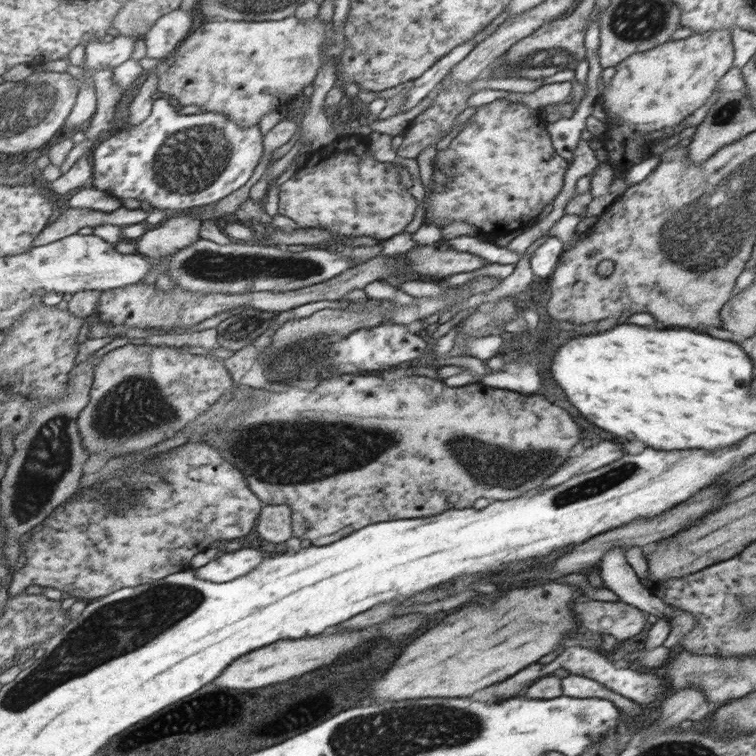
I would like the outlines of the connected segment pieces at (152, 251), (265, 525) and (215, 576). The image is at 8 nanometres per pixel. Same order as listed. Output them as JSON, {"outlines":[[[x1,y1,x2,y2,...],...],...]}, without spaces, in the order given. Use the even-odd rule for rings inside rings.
{"outlines":[[[187,213,166,217,161,226,135,240,138,252,161,261,163,257,172,256,197,242,203,223,199,219,191,219]],[[286,504,263,506,255,526,259,538,273,544,291,538,290,517,291,510]],[[243,548,239,552,220,553,205,566,195,569,197,578,211,582,231,582,241,578,263,561,259,550]]]}

